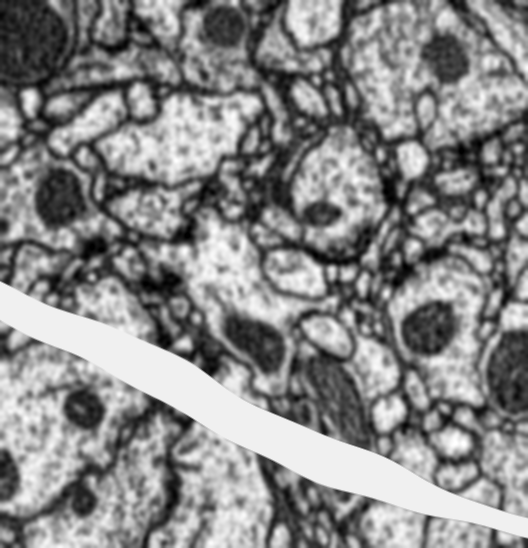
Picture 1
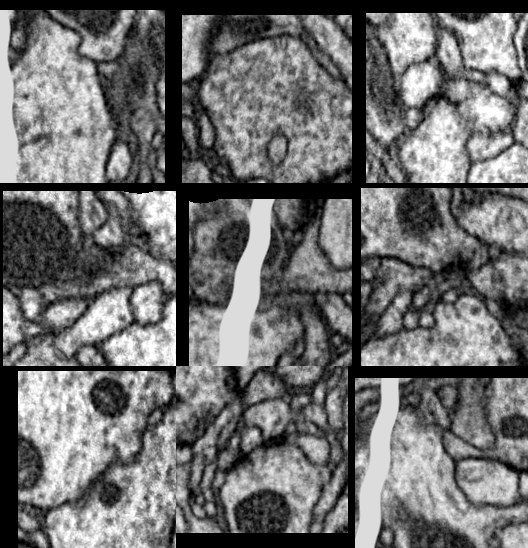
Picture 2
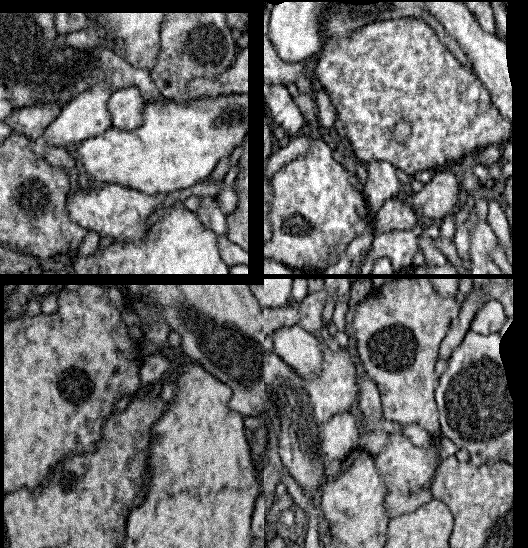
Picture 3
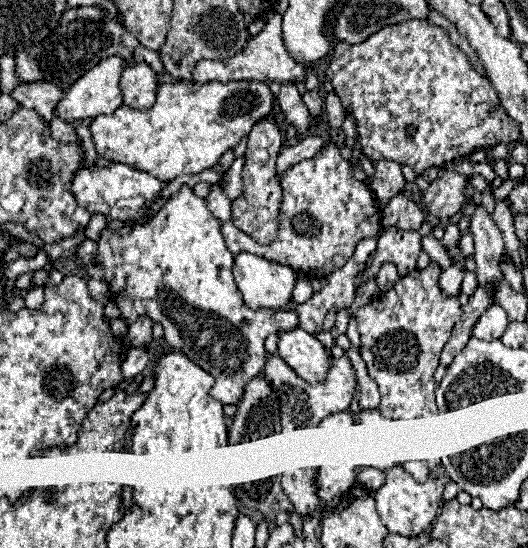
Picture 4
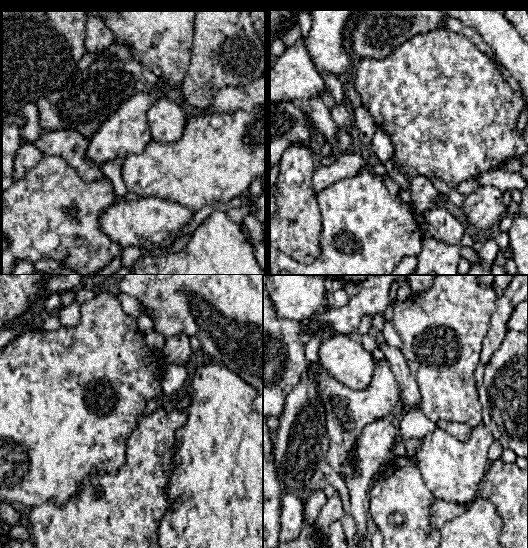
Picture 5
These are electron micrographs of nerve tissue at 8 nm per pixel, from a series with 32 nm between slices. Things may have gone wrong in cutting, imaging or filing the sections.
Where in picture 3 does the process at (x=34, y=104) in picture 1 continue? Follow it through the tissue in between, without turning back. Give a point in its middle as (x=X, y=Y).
(x=1, y=97)

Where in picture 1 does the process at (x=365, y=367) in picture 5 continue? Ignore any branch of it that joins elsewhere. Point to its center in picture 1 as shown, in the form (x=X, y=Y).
(x=325, y=333)

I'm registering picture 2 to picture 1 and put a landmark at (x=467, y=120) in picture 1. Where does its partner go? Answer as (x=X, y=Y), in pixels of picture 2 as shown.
(x=316, y=159)

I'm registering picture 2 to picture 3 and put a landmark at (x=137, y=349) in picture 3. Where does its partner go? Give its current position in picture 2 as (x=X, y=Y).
(x=519, y=360)

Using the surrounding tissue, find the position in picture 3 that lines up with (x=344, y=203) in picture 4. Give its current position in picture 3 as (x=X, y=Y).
(x=337, y=206)

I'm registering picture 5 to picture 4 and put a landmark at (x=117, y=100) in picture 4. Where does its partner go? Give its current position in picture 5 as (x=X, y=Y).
(x=143, y=137)

